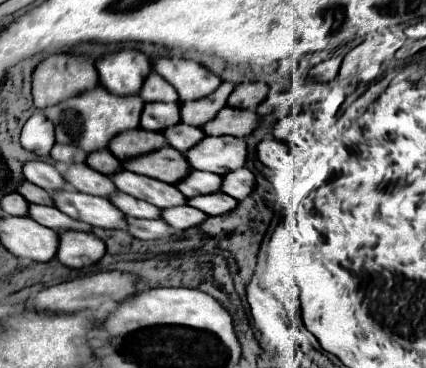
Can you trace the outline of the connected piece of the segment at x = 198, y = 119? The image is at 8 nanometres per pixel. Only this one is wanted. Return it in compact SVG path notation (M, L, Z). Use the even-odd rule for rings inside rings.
M223 81L211 95L197 99L197 101L181 101L179 103L179 115L181 123L201 127L203 123L211 121L221 107L227 105L227 95L233 91L233 83Z

